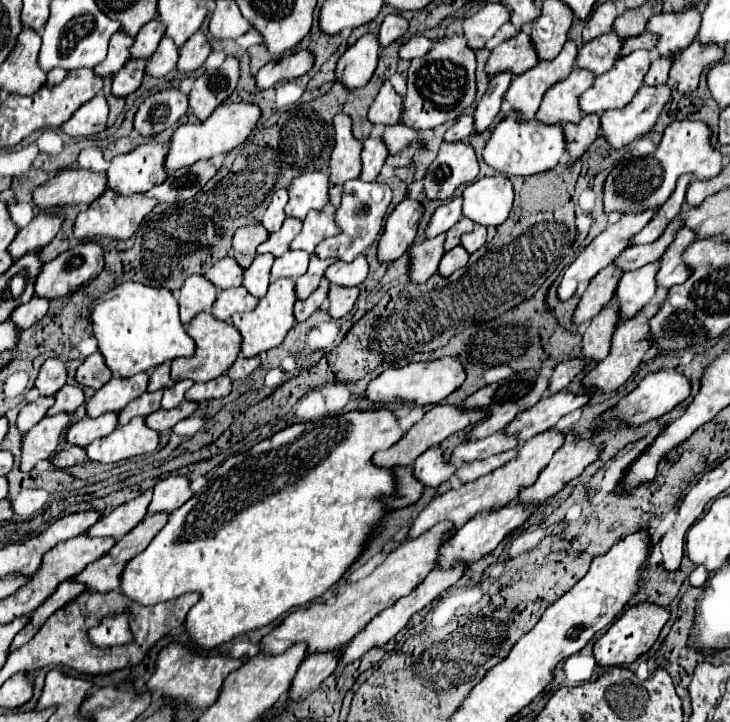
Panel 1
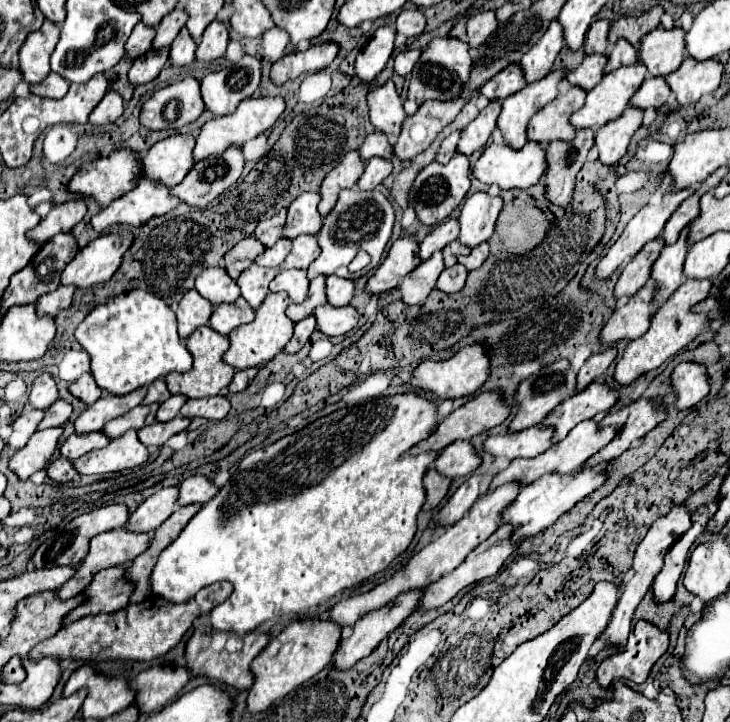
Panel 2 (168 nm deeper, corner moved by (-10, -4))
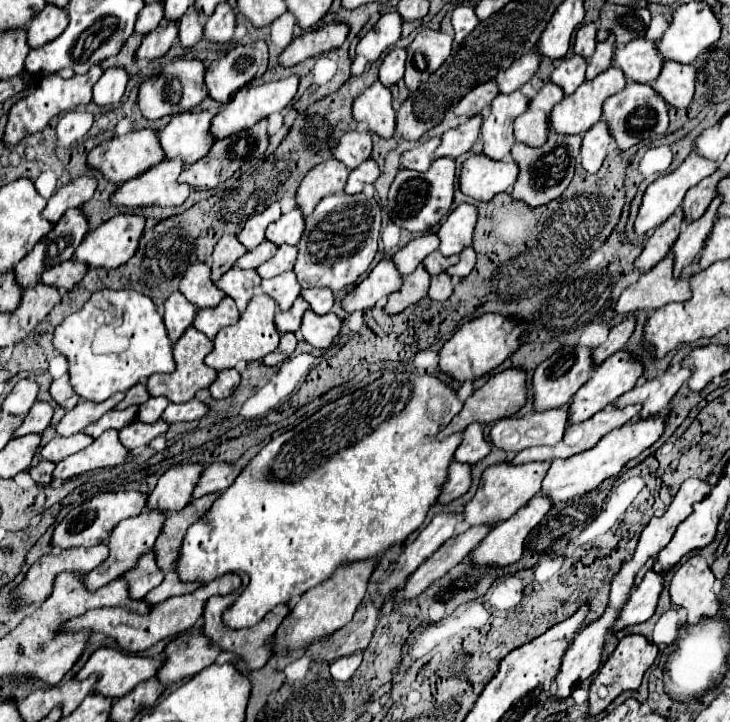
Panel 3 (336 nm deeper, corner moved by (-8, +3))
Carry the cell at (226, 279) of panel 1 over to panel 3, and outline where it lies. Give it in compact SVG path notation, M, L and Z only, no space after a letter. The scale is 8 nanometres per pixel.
M190 264L178 284L178 292L186 296L188 302L192 302L196 308L214 308L224 296L214 288L214 282L210 280L210 266L206 264Z

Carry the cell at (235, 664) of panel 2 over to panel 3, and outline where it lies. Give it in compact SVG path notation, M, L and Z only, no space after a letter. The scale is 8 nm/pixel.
M242 588L236 590L236 592L232 592L232 594L228 594L228 596L212 596L212 598L206 602L204 634L210 636L212 644L216 644L216 646L220 646L220 648L224 648L224 650L230 650L230 652L242 656L242 658L250 664L250 670L258 670L258 668L262 668L262 666L272 658L272 654L274 654L274 632L278 630L278 626L282 624L282 620L290 614L290 606L288 606L288 604L280 604L278 608L274 608L272 612L268 612L266 618L264 618L262 622L258 622L254 628L232 630L232 628L228 628L228 626L222 622L222 614L224 614L224 610L226 610L228 606L234 604L234 600L238 598L240 592L242 592Z

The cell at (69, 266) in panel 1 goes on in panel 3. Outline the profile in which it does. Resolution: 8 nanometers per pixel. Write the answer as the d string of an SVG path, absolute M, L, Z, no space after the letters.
M142 214L112 216L108 222L100 224L96 230L86 234L82 244L76 248L74 258L78 262L88 264L90 268L118 268L134 256L134 252L138 250L138 242L140 242L142 232L144 232L144 216Z

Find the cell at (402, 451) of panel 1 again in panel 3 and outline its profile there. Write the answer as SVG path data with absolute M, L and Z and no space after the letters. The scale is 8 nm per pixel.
M508 368L504 372L498 372L494 376L488 378L488 382L484 386L480 386L466 402L464 402L464 408L462 412L436 436L436 440L442 440L454 432L462 432L466 430L468 424L472 422L482 422L482 424L488 424L488 422L496 422L500 418L506 418L506 416L514 416L522 406L526 404L526 372L520 370L520 368Z

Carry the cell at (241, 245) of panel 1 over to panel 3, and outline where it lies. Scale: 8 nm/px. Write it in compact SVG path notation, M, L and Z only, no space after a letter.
M222 236L212 252L212 276L210 278L216 282L244 254L246 254L246 248L238 244L236 236Z

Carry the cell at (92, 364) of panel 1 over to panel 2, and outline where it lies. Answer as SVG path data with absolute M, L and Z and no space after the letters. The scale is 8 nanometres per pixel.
M84 373L78 381L74 381L74 383L70 385L70 393L72 393L74 397L82 399L82 401L88 403L88 405L92 405L94 401L98 401L98 399L102 397L102 389L100 389L98 383L94 381L92 373Z

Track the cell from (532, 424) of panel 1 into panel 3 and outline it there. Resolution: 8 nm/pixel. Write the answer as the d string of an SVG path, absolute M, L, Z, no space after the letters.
M620 350L620 352L612 354L610 358L606 358L590 374L590 380L574 394L572 404L570 404L570 424L584 422L586 418L592 418L596 412L604 410L610 404L614 404L622 394L626 394L628 390L632 390L636 386L636 380L642 376L642 372L644 372L642 364L638 360L634 360L626 350Z

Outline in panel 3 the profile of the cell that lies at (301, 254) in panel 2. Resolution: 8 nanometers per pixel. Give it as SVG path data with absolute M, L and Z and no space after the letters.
M284 244L282 248L278 248L278 252L270 260L266 260L264 264L260 264L256 268L256 272L258 272L260 278L274 278L274 276L278 276L282 272L292 270L294 256L296 256L296 248L290 248L290 246Z

